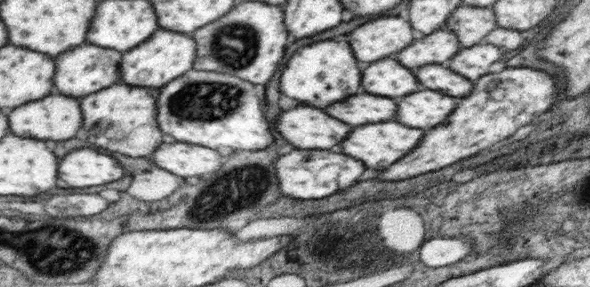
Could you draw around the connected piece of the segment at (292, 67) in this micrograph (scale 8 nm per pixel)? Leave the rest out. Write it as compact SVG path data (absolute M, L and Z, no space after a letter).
M319 41L307 47L301 47L283 69L281 91L297 101L303 101L313 107L329 107L337 101L343 101L351 95L365 93L361 89L361 67L351 51L351 47L343 41Z

